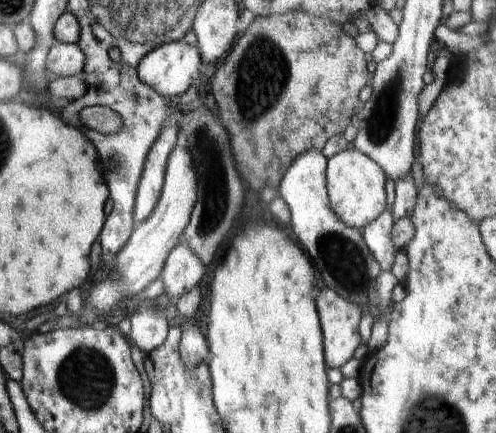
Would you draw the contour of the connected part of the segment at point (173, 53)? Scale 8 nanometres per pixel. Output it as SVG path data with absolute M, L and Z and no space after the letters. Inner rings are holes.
M183 40L166 42L152 49L148 54L145 54L137 66L139 79L145 85L155 89L156 94L167 99L184 94L190 86L197 85L202 71L203 64L197 48L186 44Z

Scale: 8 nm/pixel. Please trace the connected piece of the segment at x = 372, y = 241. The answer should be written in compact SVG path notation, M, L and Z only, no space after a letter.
M385 210L374 222L364 227L363 239L380 268L391 270L397 248L392 244L393 213Z

